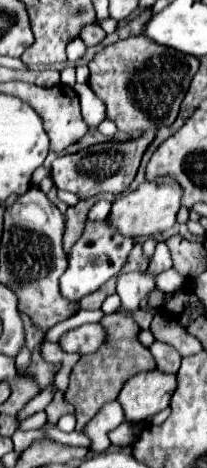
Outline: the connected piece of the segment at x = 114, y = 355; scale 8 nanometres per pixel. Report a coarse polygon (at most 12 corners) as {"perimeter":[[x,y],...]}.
{"perimeter":[[123,314],[105,316],[107,342],[81,356],[65,400],[75,406],[75,430],[127,378],[157,366],[137,340],[139,326]]}

